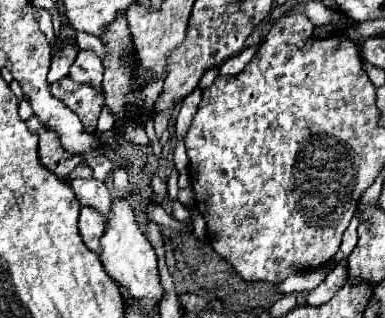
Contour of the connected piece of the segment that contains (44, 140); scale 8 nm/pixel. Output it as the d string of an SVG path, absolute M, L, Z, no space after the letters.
M32 114L32 118L26 124L30 132L36 132L40 136L40 148L38 148L40 162L58 178L66 178L66 174L70 174L82 162L80 157L68 154L62 148L62 144L58 144L58 136L54 136L54 132L42 128L38 116Z

